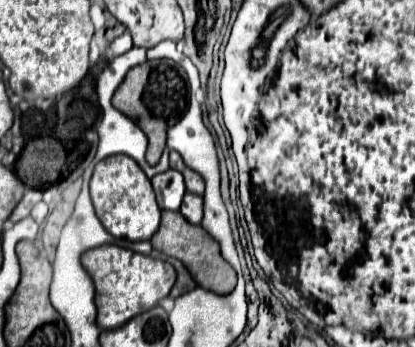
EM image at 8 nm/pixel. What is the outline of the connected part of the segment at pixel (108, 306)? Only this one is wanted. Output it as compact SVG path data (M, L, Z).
M106 244L92 248L82 254L82 266L90 274L96 288L96 308L98 308L98 326L100 328L118 328L126 324L136 314L150 310L162 298L168 296L172 284L176 282L176 272L168 262L154 260L150 256Z

